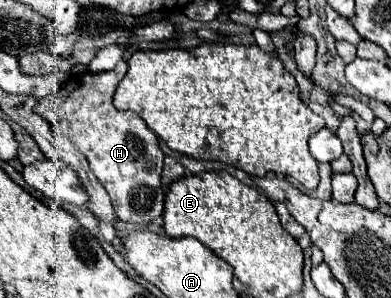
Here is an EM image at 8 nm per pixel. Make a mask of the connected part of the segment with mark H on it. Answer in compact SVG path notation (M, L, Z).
M120 61L112 71L88 71L78 77L70 77L56 93L40 101L40 105L46 103L46 109L38 105L34 111L46 115L52 121L54 133L66 137L78 151L86 155L92 173L108 191L118 219L136 225L148 225L164 211L164 191L160 179L164 153L160 151L154 131L150 131L136 113L118 111L112 105L116 85L126 75L126 69L126 61Z

